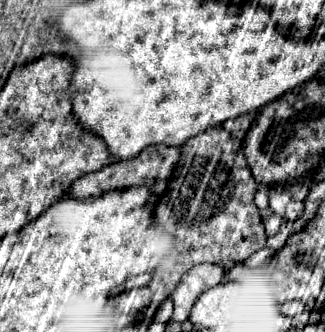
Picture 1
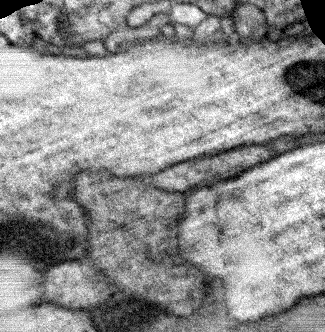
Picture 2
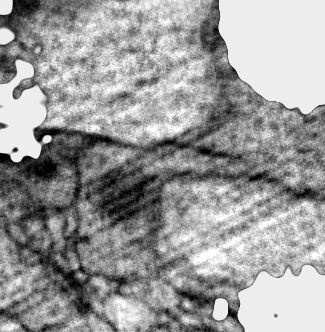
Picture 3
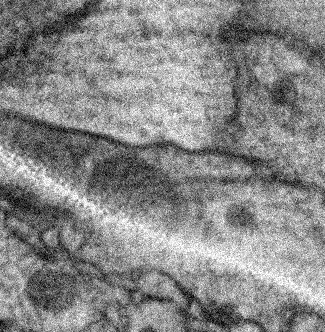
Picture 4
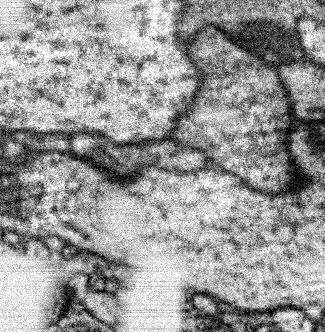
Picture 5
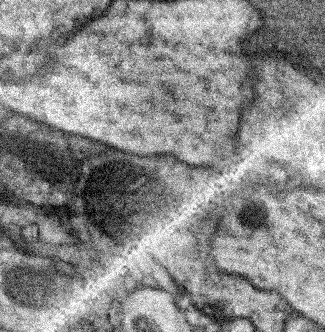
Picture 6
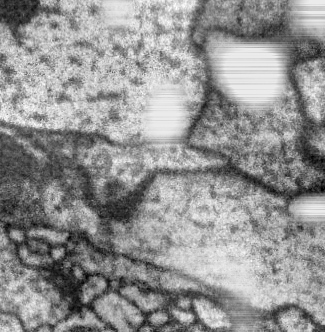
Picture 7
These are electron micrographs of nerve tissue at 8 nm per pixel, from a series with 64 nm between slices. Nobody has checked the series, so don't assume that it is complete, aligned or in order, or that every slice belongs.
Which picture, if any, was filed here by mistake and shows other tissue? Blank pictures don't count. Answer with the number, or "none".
none

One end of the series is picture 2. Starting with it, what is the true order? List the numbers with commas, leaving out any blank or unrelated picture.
2, 5, 7, 3, 1, 4, 6

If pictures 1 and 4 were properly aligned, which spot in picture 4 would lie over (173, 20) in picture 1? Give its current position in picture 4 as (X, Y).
(113, 23)

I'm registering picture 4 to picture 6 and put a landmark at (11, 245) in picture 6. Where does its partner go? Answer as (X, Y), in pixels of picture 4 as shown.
(33, 251)

